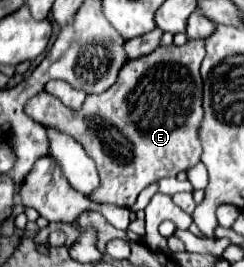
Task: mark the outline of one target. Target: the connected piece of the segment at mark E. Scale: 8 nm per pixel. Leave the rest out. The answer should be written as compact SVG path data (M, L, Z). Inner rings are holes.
M203 39L187 41L181 47L157 47L153 53L143 55L135 61L127 61L119 71L115 85L99 95L87 95L83 107L79 111L67 109L57 97L41 91L27 103L27 115L41 123L43 127L59 129L75 137L87 151L87 155L95 161L97 173L101 179L99 189L89 193L87 197L95 203L115 203L123 207L131 207L137 195L151 183L163 177L175 177L179 171L187 171L189 167L199 163L201 157L201 143L197 139L197 129L203 117L201 109L201 93L203 81L199 75L199 65L205 57Z

